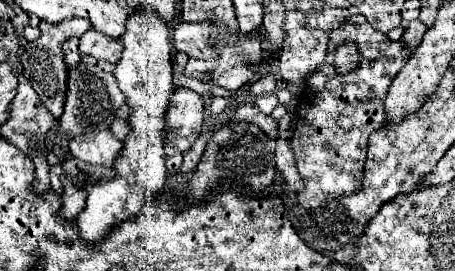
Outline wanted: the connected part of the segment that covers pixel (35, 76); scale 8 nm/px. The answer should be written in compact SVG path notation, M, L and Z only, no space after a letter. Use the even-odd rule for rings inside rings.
M70 18L70 20L64 20L62 24L46 24L46 22L40 22L40 30L42 30L42 36L34 42L28 42L24 46L24 52L22 52L22 66L24 66L24 74L30 76L30 82L36 90L36 94L40 96L42 104L54 114L54 118L60 118L62 114L62 102L64 102L64 92L66 92L66 68L56 68L56 62L62 62L64 56L62 56L62 42L66 38L72 38L72 36L82 36L84 32L90 30L90 22L88 20L82 20L82 18Z

